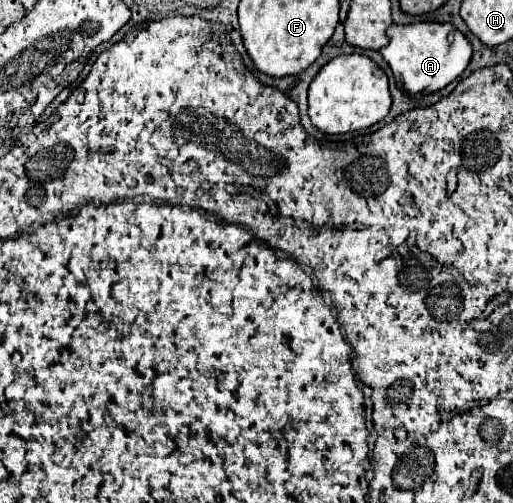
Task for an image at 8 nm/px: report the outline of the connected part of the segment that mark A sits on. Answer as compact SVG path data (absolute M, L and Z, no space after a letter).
M419 21L411 25L391 25L387 37L389 43L381 49L381 55L389 63L397 87L409 95L427 95L447 87L467 69L473 55L469 39L451 23Z

